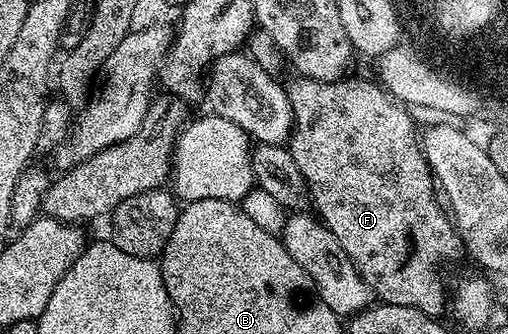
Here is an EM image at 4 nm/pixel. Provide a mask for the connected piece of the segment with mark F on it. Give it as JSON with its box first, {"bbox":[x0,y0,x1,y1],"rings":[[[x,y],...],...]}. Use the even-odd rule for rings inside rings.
{"bbox":[286,75,462,317],"rings":[[[302,75],[295,79],[286,84],[294,121],[286,147],[306,178],[308,191],[312,193],[312,208],[318,218],[332,231],[334,238],[342,242],[342,250],[346,250],[350,262],[354,262],[362,278],[383,303],[410,306],[427,316],[443,317],[446,288],[444,292],[440,263],[461,251],[462,241],[434,191],[432,170],[424,157],[418,132],[416,136],[416,121],[407,107],[396,97],[389,96],[375,79],[322,82]]]}

